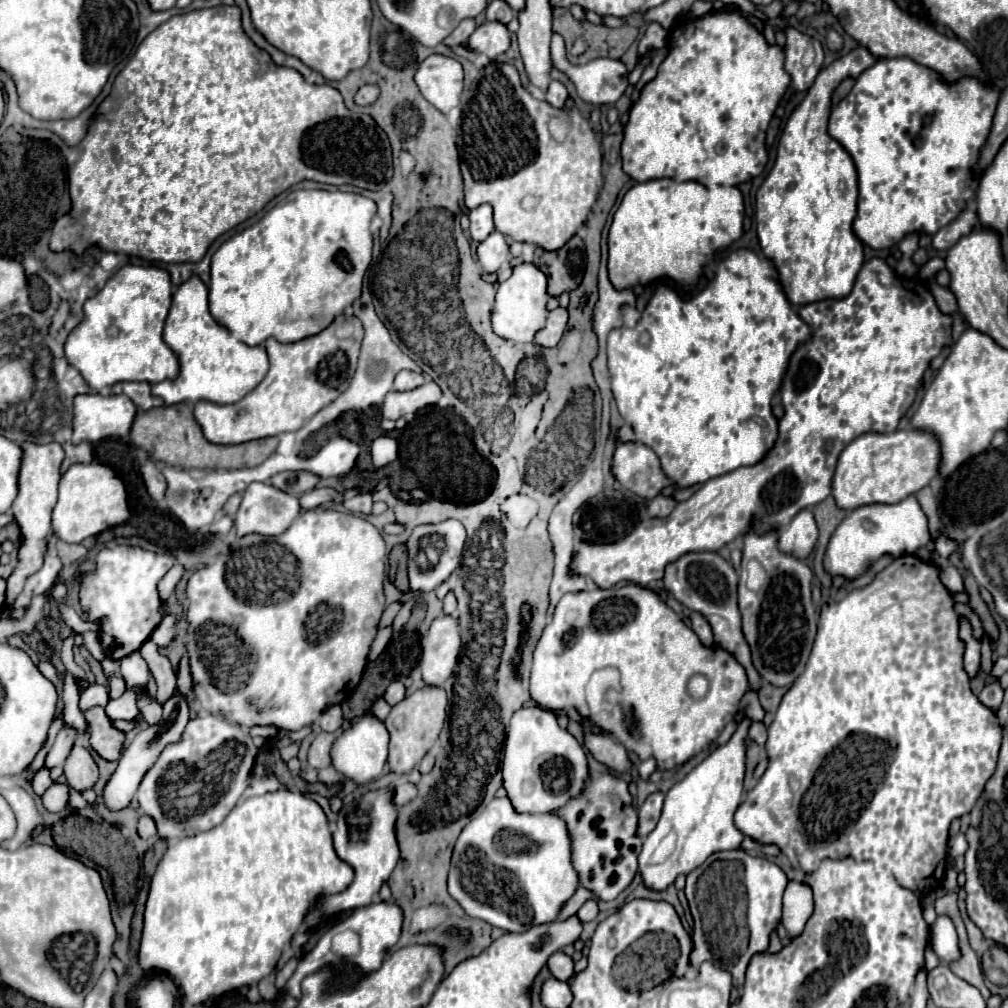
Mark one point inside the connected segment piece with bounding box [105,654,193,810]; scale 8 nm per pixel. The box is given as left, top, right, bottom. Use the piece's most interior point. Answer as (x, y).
(141, 755)

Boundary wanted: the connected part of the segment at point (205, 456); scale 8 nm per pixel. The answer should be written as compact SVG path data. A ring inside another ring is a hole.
M173 404L173 406L161 406L157 410L139 412L133 422L131 440L135 446L147 450L147 454L153 460L177 464L183 468L259 466L265 458L269 458L277 450L277 444L279 444L279 438L263 438L257 442L243 442L241 446L217 446L201 434L201 426L197 426L197 420L193 418L193 410L189 404ZM145 442L147 442L147 446L145 446Z

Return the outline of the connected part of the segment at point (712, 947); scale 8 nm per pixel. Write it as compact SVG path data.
M739 850L739 860L735 854L717 852L709 860L705 860L699 868L687 874L685 884L685 896L691 906L691 914L695 920L693 926L693 950L691 950L691 964L699 966L705 960L719 962L717 966L725 968L733 976L733 984L741 986L745 980L745 970L749 964L749 958L755 952L767 950L769 944L769 932L775 930L779 918L781 918L781 898L785 892L785 886L789 884L787 874L767 858L749 856L747 852Z

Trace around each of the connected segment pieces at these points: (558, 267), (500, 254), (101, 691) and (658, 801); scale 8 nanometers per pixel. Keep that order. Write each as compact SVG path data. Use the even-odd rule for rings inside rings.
M575 234L563 248L547 252L543 248L535 250L533 264L547 276L547 292L559 296L581 284L585 270L585 244Z
M491 232L479 246L477 246L477 258L487 274L495 273L501 264L509 258L509 244L501 232Z
M89 684L87 690L81 692L81 700L79 700L79 708L81 712L93 708L93 706L107 706L109 696L107 696L107 688L103 684Z
M655 792L639 808L639 826L637 826L639 838L645 838L653 830L653 826L661 816L661 806L663 806L663 792Z

